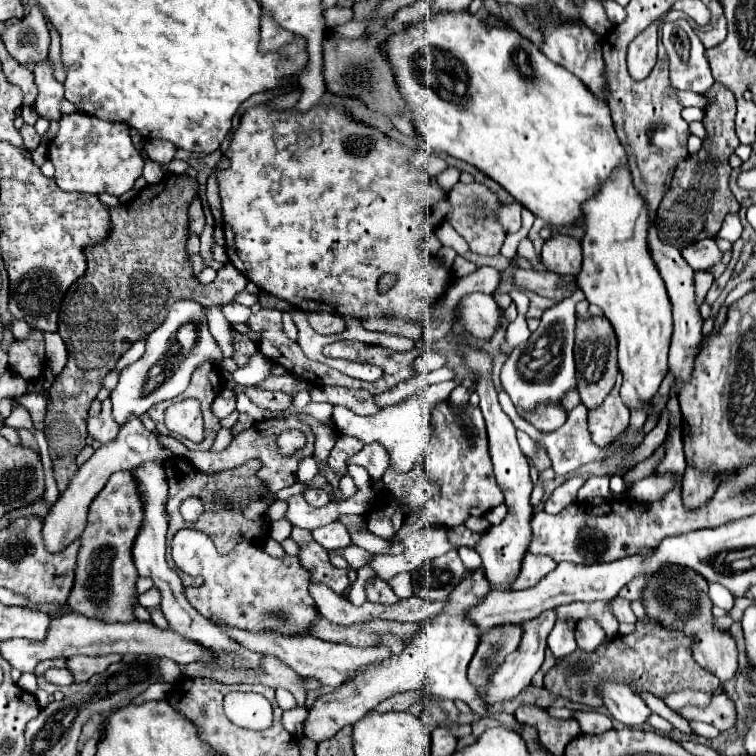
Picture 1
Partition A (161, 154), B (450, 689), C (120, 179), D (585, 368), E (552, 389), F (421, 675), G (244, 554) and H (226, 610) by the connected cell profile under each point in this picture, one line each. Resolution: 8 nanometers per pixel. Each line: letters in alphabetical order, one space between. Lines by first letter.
A
B F
C
D
E
G H

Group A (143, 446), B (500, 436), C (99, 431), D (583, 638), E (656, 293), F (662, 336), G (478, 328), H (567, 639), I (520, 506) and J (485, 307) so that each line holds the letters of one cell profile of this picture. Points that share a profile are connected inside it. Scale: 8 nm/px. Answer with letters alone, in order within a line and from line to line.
A
B I
C
D
E F
G J
H

